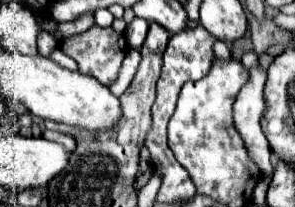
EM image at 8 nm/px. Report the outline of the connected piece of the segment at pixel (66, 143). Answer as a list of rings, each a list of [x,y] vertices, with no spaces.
[[[46,129],[43,132],[43,137],[62,144],[69,152],[73,152],[76,149],[76,141],[71,135],[60,134]]]

